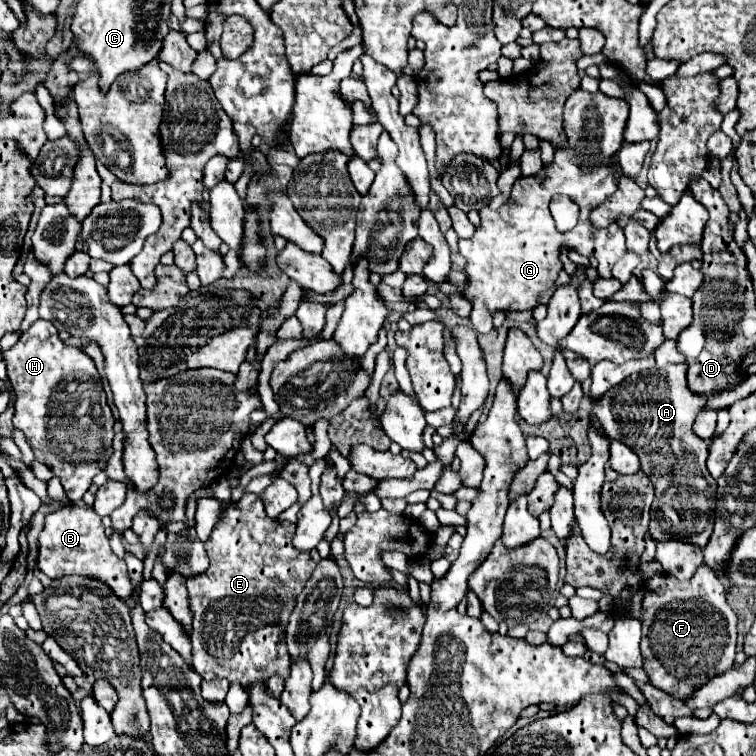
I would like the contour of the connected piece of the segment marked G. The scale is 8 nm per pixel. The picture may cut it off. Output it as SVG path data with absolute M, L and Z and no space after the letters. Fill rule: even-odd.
M576 90L564 106L564 132L568 142L556 148L554 160L532 176L520 176L512 186L510 200L500 210L480 210L482 224L476 228L476 234L470 240L458 242L458 252L466 258L466 274L470 278L466 296L474 304L470 320L476 332L488 334L492 330L494 312L534 310L538 296L554 284L562 270L562 250L574 250L582 256L594 254L600 278L612 278L612 266L626 252L624 230L612 224L602 232L590 232L586 216L594 204L602 204L618 188L620 170L614 172L612 156L624 144L626 120L626 100L608 98L602 92L588 94ZM554 194L566 194L580 206L580 220L570 232L562 234L554 226L548 210Z

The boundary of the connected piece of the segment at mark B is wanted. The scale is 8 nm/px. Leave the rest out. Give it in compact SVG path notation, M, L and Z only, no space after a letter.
M66 506L56 512L50 512L50 518L46 518L46 526L40 532L40 548L42 548L40 550L42 572L50 580L78 574L78 576L98 578L100 582L104 580L104 584L114 594L118 594L120 600L126 600L132 594L132 582L126 564L110 550L102 520L92 508Z

